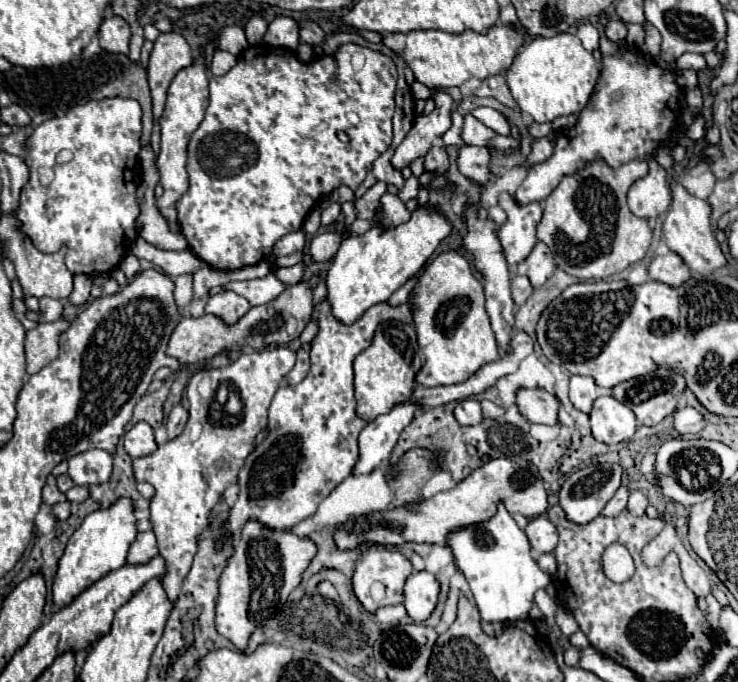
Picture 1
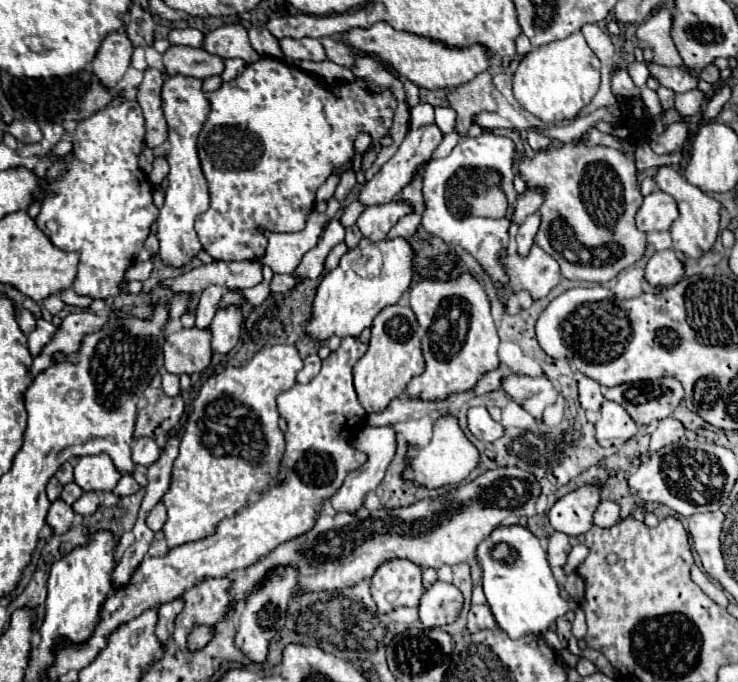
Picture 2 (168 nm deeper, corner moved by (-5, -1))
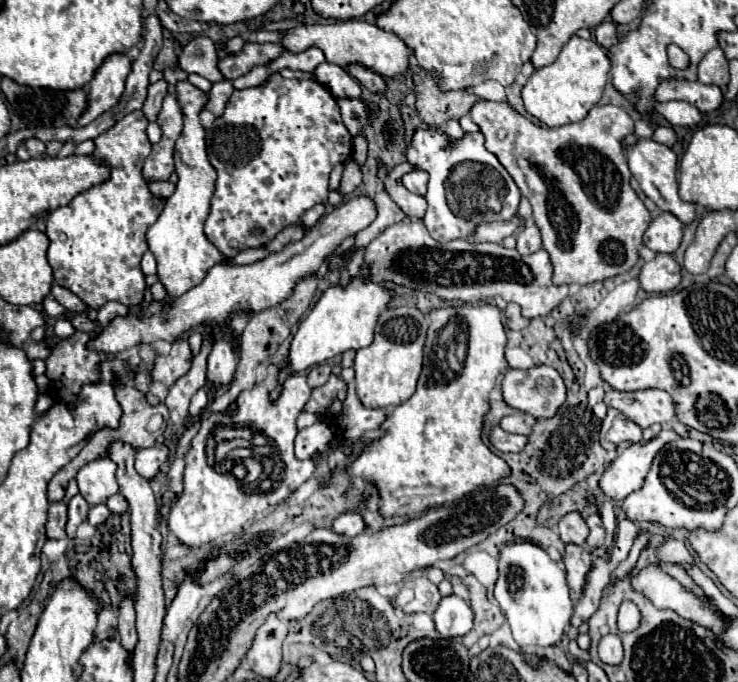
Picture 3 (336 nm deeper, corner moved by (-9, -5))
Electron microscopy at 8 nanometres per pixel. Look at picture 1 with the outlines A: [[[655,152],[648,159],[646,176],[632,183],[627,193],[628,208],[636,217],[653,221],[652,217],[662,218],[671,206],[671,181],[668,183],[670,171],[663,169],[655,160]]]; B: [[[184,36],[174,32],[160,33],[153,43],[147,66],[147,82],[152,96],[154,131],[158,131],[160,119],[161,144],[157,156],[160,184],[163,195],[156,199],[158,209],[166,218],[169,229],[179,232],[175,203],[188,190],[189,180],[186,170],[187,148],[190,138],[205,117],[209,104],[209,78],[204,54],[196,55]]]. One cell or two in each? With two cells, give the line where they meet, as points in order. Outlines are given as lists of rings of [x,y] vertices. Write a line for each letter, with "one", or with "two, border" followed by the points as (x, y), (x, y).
A: one
B: two, border (196, 55), (190, 64), (182, 68), (171, 79), (167, 87), (160, 118)

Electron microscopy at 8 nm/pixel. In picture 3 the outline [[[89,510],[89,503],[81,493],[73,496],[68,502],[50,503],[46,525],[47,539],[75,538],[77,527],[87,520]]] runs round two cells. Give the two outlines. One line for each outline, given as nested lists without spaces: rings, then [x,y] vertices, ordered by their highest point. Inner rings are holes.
[[[81,493],[73,496],[67,502],[68,520],[66,524],[66,533],[69,539],[73,539],[76,536],[77,527],[88,518],[88,512],[90,510],[89,503]]]
[[[59,501],[50,503],[48,508],[48,522],[46,525],[47,539],[68,538],[66,533],[67,520],[67,502]]]

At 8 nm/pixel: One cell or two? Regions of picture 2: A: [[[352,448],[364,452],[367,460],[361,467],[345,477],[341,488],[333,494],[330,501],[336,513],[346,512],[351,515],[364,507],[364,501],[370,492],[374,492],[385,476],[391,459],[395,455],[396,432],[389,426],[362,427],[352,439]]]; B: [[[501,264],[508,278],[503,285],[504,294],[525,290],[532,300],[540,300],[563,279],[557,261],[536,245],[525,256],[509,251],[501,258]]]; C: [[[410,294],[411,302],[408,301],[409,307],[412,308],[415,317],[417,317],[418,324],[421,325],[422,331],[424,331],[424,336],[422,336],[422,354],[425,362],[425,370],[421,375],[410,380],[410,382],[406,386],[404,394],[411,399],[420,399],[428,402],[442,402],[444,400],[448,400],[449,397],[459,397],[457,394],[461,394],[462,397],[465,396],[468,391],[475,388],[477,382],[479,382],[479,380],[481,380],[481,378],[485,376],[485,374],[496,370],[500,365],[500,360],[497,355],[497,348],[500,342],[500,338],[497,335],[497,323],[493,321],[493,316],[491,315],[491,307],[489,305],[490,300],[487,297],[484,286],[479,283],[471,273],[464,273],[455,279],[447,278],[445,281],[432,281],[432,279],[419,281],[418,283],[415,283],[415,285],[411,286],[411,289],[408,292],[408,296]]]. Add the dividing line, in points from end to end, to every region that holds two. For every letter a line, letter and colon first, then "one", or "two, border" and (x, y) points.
A: one
B: one
C: one

